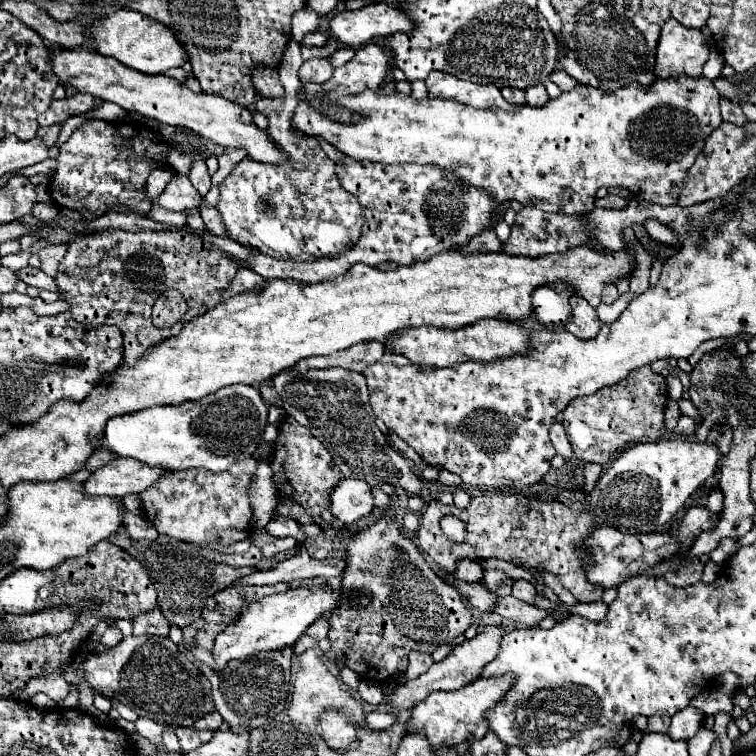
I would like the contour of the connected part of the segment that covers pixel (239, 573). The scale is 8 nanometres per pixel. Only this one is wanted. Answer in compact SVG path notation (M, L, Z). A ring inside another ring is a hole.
M160 535L156 541L146 539L134 543L134 557L148 569L150 579L154 581L162 615L168 619L168 623L174 623L178 627L186 627L196 619L200 619L202 605L206 605L208 597L256 571L256 567L236 569L226 563L208 561L206 557L192 553L192 545L166 535Z

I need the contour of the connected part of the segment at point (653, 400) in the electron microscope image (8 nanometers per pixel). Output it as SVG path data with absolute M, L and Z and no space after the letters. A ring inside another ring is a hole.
M648 365L630 373L616 385L604 387L594 395L578 397L564 409L562 425L568 433L572 451L582 461L608 465L620 451L636 443L660 441L666 433L664 405L666 405L666 379L654 373Z

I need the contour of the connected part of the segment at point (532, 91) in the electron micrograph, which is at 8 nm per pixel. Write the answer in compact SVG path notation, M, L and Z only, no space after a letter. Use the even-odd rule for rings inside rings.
M534 85L530 89L526 89L526 105L532 105L532 107L542 107L548 103L548 93L544 89L544 85Z

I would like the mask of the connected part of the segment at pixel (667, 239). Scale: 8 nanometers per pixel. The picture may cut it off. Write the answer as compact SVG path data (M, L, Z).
M646 221L644 227L646 227L648 235L652 239L656 239L656 241L662 241L662 243L678 243L678 237L666 225L662 225L660 221Z

